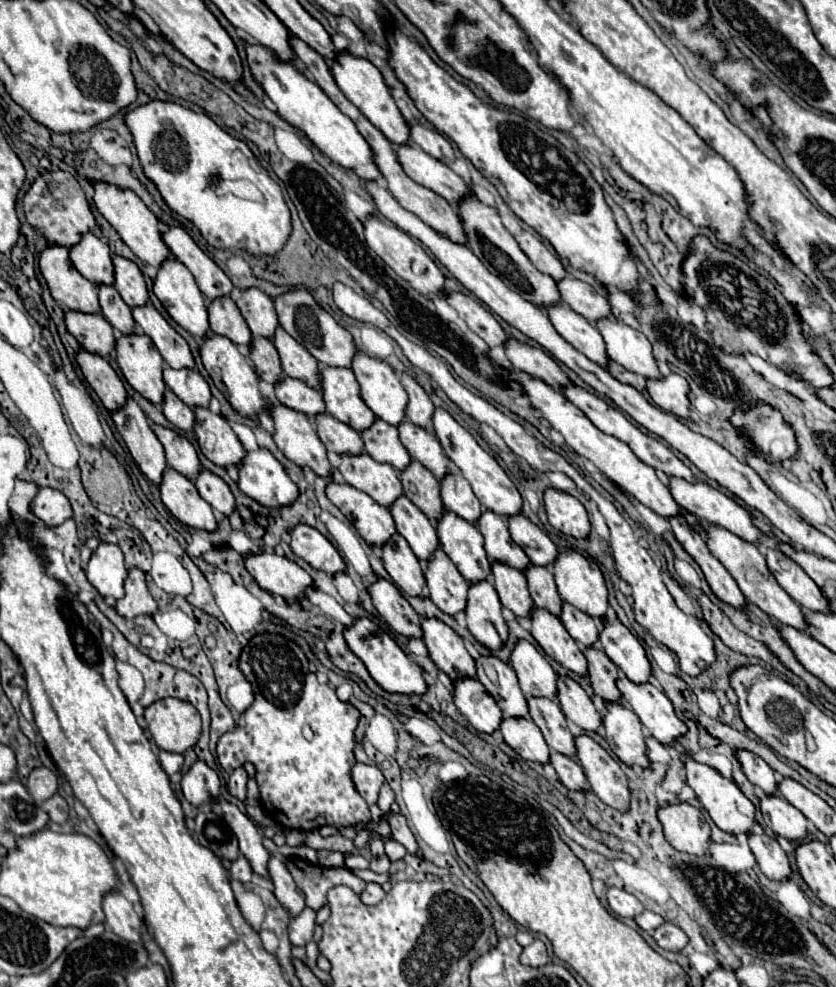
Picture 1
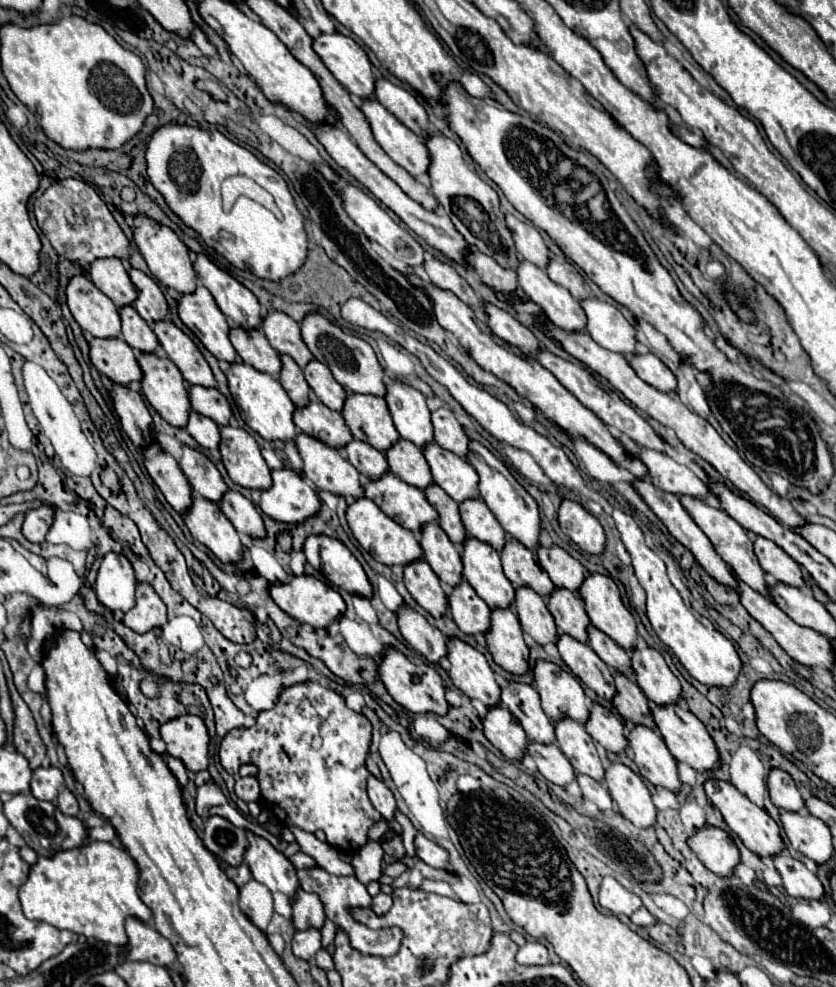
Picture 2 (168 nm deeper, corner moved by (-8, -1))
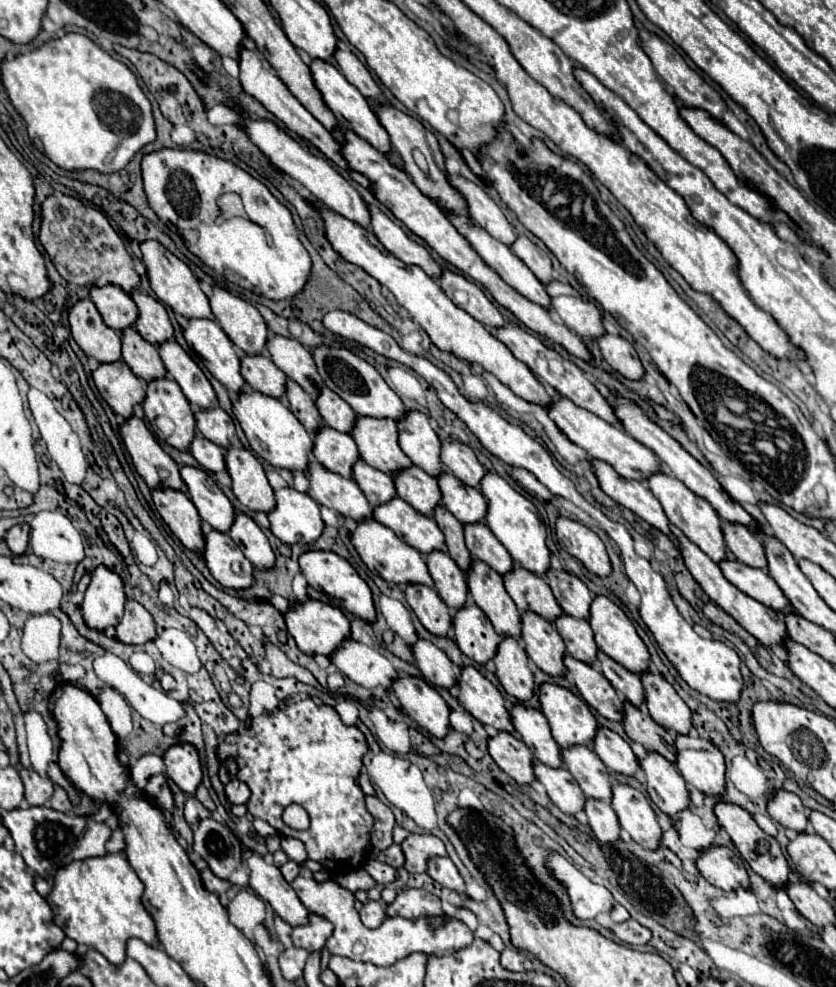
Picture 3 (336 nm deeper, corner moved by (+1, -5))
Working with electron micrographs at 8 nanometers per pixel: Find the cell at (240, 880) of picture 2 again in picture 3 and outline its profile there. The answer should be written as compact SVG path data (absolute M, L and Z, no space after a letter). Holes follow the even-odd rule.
M210 869L200 871L200 875L202 875L202 883L204 883L204 887L206 887L208 891L212 891L212 893L222 895L222 893L226 893L226 891L232 887L232 883L230 883L230 881L216 877Z

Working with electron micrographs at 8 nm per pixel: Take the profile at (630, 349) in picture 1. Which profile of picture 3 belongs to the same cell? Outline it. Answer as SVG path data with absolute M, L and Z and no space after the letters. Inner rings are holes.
M552 281L546 285L546 289L552 297L552 307L558 317L586 343L592 343L602 337L602 333L606 333L602 325L602 311L592 301L580 297L574 287L560 281Z

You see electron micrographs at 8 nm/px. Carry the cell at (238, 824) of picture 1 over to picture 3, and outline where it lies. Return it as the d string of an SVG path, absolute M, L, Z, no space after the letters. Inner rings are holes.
M252 853L246 863L250 869L250 889L266 903L270 903L276 915L288 921L292 927L304 925L310 911L302 905L294 889L282 877L280 869L274 863L266 863L258 853Z

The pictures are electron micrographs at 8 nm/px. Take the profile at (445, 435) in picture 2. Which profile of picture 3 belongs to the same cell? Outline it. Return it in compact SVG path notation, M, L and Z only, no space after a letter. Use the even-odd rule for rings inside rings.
M448 435L440 437L440 441L442 441L440 457L442 457L444 467L450 469L462 483L478 489L480 487L480 479L486 473L486 469L476 459L472 449L466 447L464 443L460 443L458 439L448 437Z

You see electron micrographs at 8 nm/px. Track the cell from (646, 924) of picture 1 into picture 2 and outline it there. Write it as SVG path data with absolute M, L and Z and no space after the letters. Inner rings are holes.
M639 907L629 919L631 919L635 925L641 925L641 927L647 927L647 925L653 925L653 923L655 923L655 917L651 917L651 913L649 913L645 907Z

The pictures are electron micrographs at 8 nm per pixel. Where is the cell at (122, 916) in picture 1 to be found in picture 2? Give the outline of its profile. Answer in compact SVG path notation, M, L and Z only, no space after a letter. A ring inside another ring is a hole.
M131 917L127 919L125 929L131 943L131 949L127 955L131 961L149 961L161 967L169 967L177 961L173 945L163 935L159 935L153 925L141 923L139 919Z

